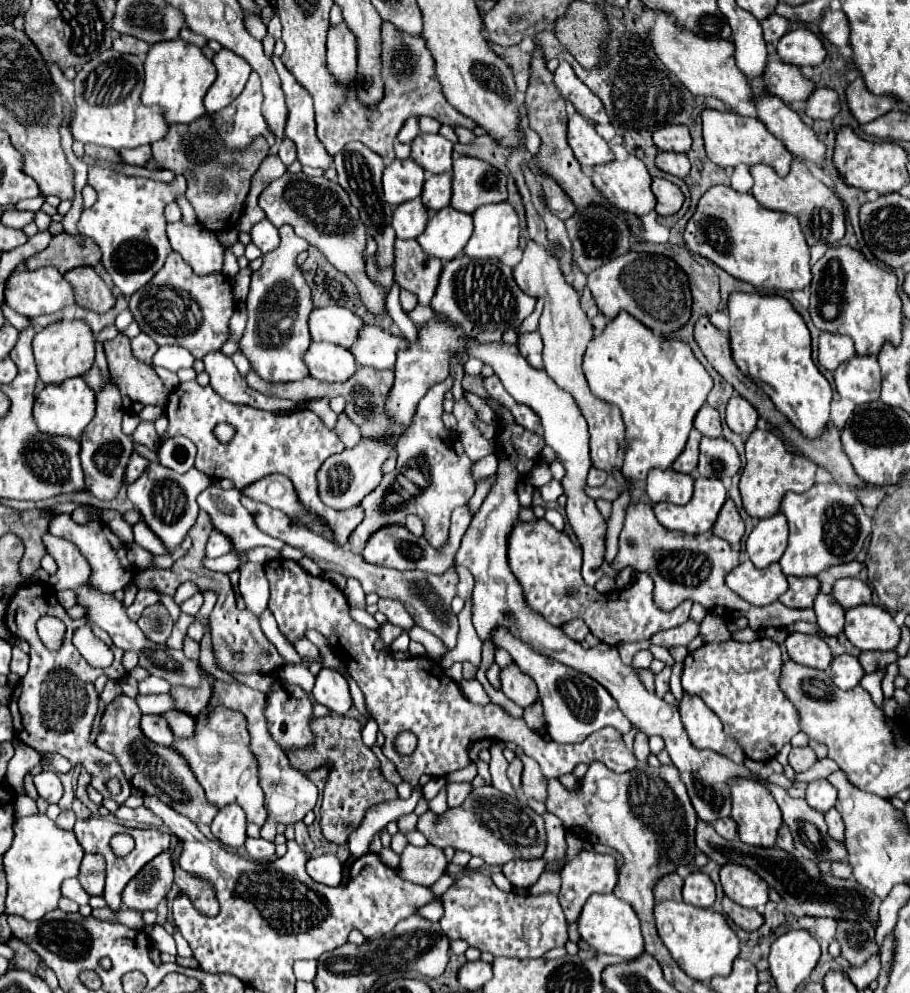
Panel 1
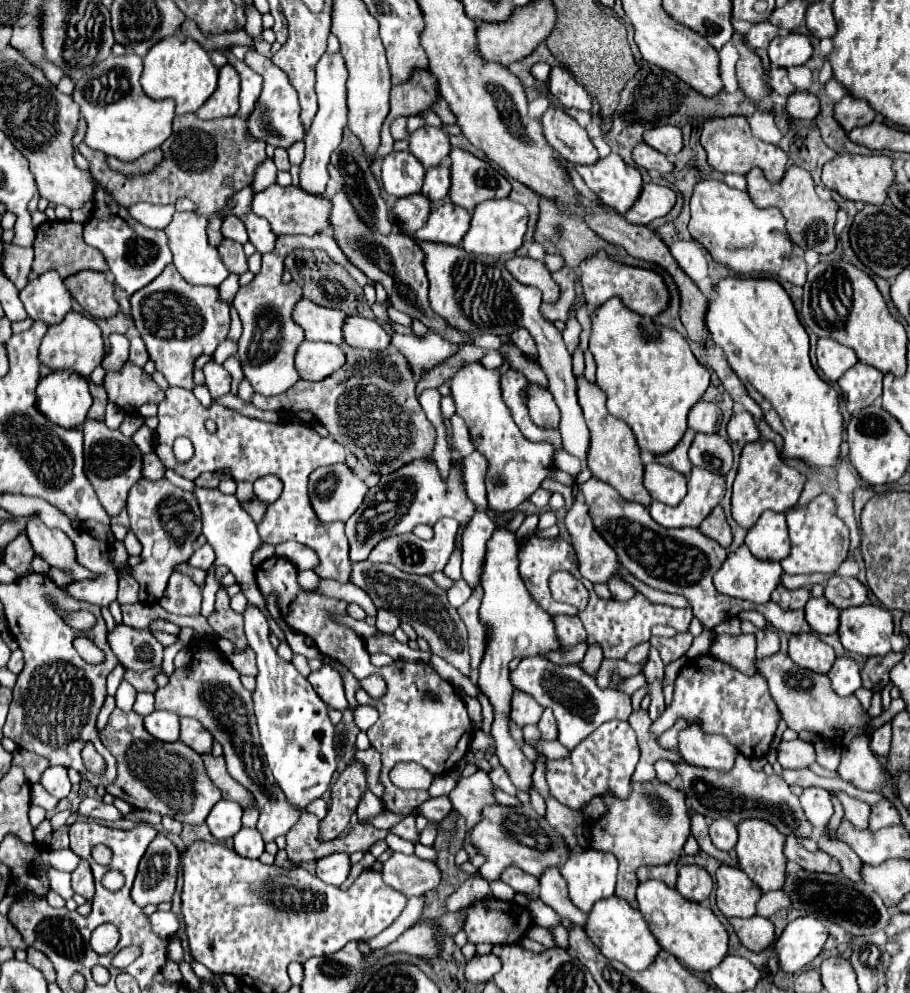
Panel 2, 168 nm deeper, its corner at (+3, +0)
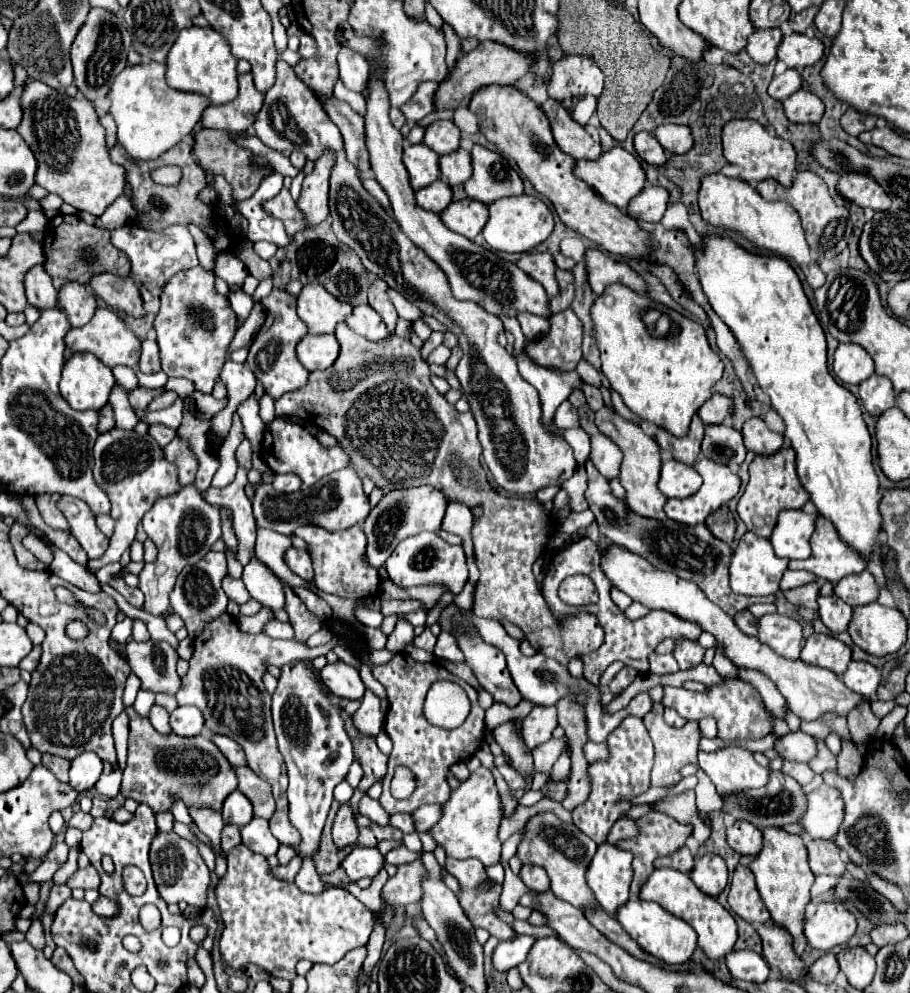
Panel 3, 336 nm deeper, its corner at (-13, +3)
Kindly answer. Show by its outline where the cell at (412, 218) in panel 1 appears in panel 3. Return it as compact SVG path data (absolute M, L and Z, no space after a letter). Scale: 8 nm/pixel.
M434 180L430 186L416 192L416 202L424 210L440 214L452 202L452 188L442 180Z

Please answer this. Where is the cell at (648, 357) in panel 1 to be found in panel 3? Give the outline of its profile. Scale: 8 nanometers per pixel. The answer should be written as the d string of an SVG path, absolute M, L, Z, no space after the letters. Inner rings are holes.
M612 284L596 296L590 316L602 372L634 414L670 430L674 436L684 436L688 432L688 422L712 396L712 386L722 378L724 362L710 348L702 324L676 310L658 304L648 308L642 302L650 302L646 294L636 294L620 284ZM662 316L670 318L668 328L658 326Z

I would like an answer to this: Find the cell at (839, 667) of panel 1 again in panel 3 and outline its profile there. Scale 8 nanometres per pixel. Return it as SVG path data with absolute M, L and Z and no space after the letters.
M852 660L848 670L842 674L842 680L852 692L856 692L864 698L874 698L876 688L880 686L880 672L868 662Z

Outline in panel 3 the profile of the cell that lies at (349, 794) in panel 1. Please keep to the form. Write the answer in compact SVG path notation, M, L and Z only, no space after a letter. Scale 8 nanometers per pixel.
M342 804L342 808L336 814L336 820L334 820L334 826L332 826L332 838L334 838L336 846L340 846L340 848L354 844L356 838L358 838L354 812L348 804Z

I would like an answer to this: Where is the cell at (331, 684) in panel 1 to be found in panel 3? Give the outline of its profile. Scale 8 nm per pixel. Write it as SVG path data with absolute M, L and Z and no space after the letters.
M338 660L334 664L326 664L320 670L320 678L328 686L328 690L332 694L340 696L342 700L360 700L364 696L366 686L364 686L358 670L354 666L344 664L342 660Z

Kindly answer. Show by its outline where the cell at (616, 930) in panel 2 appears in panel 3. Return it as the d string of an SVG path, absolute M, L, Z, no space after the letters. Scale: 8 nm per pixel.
M628 900L624 906L620 906L616 918L624 926L624 930L640 944L642 950L648 950L648 954L652 954L668 964L684 964L692 958L692 952L696 950L694 928L688 922L668 914L662 906L656 906L654 902Z

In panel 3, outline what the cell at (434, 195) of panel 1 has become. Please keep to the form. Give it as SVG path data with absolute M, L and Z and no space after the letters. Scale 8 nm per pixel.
M458 148L446 156L440 156L440 178L448 182L450 186L464 184L472 176L472 164L470 164L470 152L464 148Z

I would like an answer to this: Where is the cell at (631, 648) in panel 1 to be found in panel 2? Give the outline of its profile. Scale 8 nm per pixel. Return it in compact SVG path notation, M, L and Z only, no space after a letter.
M640 643L640 645L632 647L628 651L628 655L626 655L626 661L628 663L640 663L640 661L644 661L648 657L648 649L650 649L650 643Z

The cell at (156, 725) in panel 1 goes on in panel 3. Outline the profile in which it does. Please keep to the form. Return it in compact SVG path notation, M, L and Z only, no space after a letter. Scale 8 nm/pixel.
M178 706L170 714L170 726L178 736L198 736L204 728L204 718L196 706Z

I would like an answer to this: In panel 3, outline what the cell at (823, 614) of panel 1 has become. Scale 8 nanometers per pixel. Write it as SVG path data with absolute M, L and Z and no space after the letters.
M830 594L830 596L820 596L818 604L820 604L820 608L818 608L820 618L830 632L838 634L848 628L848 622L852 618L852 608L846 602L842 602L838 596Z

